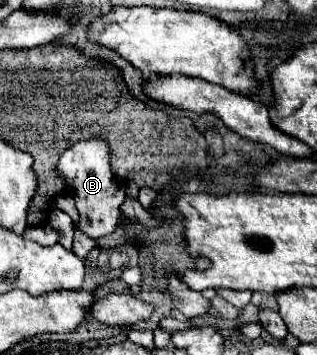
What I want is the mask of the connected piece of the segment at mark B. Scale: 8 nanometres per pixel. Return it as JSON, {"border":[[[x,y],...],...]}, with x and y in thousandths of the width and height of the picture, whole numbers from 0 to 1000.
{"border":[[[284,386],[221,408],[177,459],[183,499],[202,510],[208,532],[240,566],[240,589],[252,617],[240,645],[259,656],[284,656],[297,673],[353,656],[372,639],[379,617],[379,577],[397,561],[397,521],[372,510],[347,470],[347,408],[322,386]]]}

